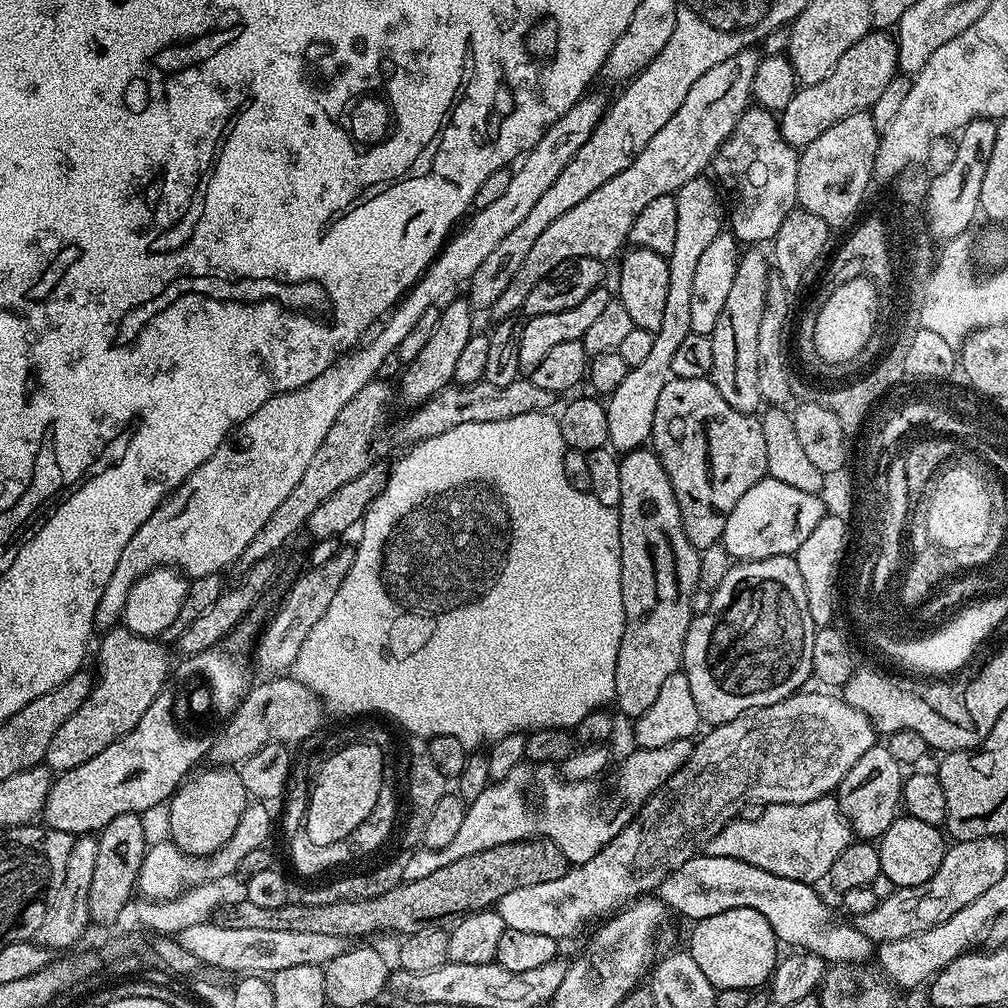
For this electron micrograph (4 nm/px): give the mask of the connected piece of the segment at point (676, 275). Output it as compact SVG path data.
M707 175L696 176L674 193L678 206L678 239L674 242L674 250L670 250L666 257L670 270L670 286L666 293L662 326L658 326L654 334L654 346L650 349L649 356L643 362L638 362L638 366L629 368L626 378L622 378L618 385L618 390L614 390L606 400L608 444L620 454L643 448L651 441L654 410L658 410L662 386L666 386L672 376L671 362L674 354L686 336L693 333L690 326L690 298L694 287L694 273L700 255L710 247L714 238L718 238L726 224L725 201L717 185L708 179Z

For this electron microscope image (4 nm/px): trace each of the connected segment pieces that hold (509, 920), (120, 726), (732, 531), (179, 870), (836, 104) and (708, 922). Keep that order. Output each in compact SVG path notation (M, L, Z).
M801 690L793 696L788 696L782 702L774 702L774 706L755 708L752 712L744 712L730 722L709 727L707 729L708 733L704 737L701 735L695 741L688 761L645 802L639 814L601 852L594 854L594 858L590 858L590 862L569 867L568 872L562 874L562 878L558 878L554 882L538 882L538 886L517 886L514 890L510 890L510 894L502 894L502 898L494 905L494 911L502 918L504 927L510 930L523 930L533 934L547 934L548 937L554 938L557 942L564 942L567 936L578 935L591 920L597 919L596 921L599 921L601 918L607 918L617 910L625 907L629 902L635 902L647 897L649 894L655 893L659 889L660 883L671 872L678 870L678 866L682 866L691 856L697 855L707 845L708 840L714 838L714 834L721 832L734 819L733 813L728 813L724 809L731 806L732 800L740 800L739 802L763 802L765 805L805 804L806 802L814 802L818 798L835 793L840 787L842 778L846 778L850 766L854 766L854 762L858 762L858 758L862 758L862 754L866 754L866 750L870 750L873 744L877 743L878 733L873 728L872 723L866 718L866 714L854 710L854 706L850 706L839 695L833 694L828 690L819 690L820 692L808 691Z
M125 626L109 628L101 636L104 637L100 640L100 673L95 673L90 698L62 722L44 755L44 764L53 773L69 772L74 766L82 766L82 762L90 762L94 754L102 754L106 746L130 734L142 714L150 710L150 702L169 683L172 660L167 646L159 644L159 639L140 636Z
M771 478L759 480L742 498L738 498L738 506L730 510L730 518L726 518L723 546L733 561L761 560L771 556L792 556L806 542L814 528L820 526L826 509L817 493L798 490L796 486Z
M249 802L246 810L242 810L242 818L235 828L234 834L226 838L226 842L214 854L209 856L191 856L183 852L179 846L171 842L156 842L149 847L140 867L140 876L136 879L139 895L145 901L174 900L190 888L202 886L227 875L237 875L242 866L242 858L246 854L265 847L269 843L268 835L272 832L272 812L267 803Z
M884 30L867 32L861 40L854 42L854 46L850 46L850 50L846 50L846 54L842 54L842 58L838 58L838 66L826 78L822 78L822 82L797 87L794 98L790 98L790 103L778 116L782 138L786 138L786 142L793 146L803 146L814 142L814 138L818 138L818 134L822 134L822 130L830 130L830 126L834 126L834 122L846 118L852 112L871 109L872 104L878 102L882 90L886 90L886 86L890 86L890 82L897 74L895 39Z
M726 910L722 914L695 921L691 927L692 937L686 944L687 951L691 952L694 962L698 962L702 974L710 978L713 988L756 990L759 984L767 985L771 981L778 959L778 941L770 922L766 922L758 910Z

